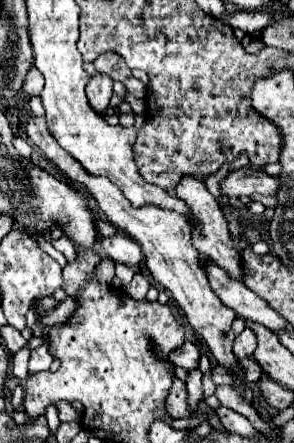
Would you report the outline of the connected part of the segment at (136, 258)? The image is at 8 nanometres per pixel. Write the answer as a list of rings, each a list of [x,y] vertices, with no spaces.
[[[116,232],[110,238],[102,238],[102,248],[106,256],[112,260],[126,264],[126,266],[138,266],[142,262],[142,250],[140,246],[124,232]]]

